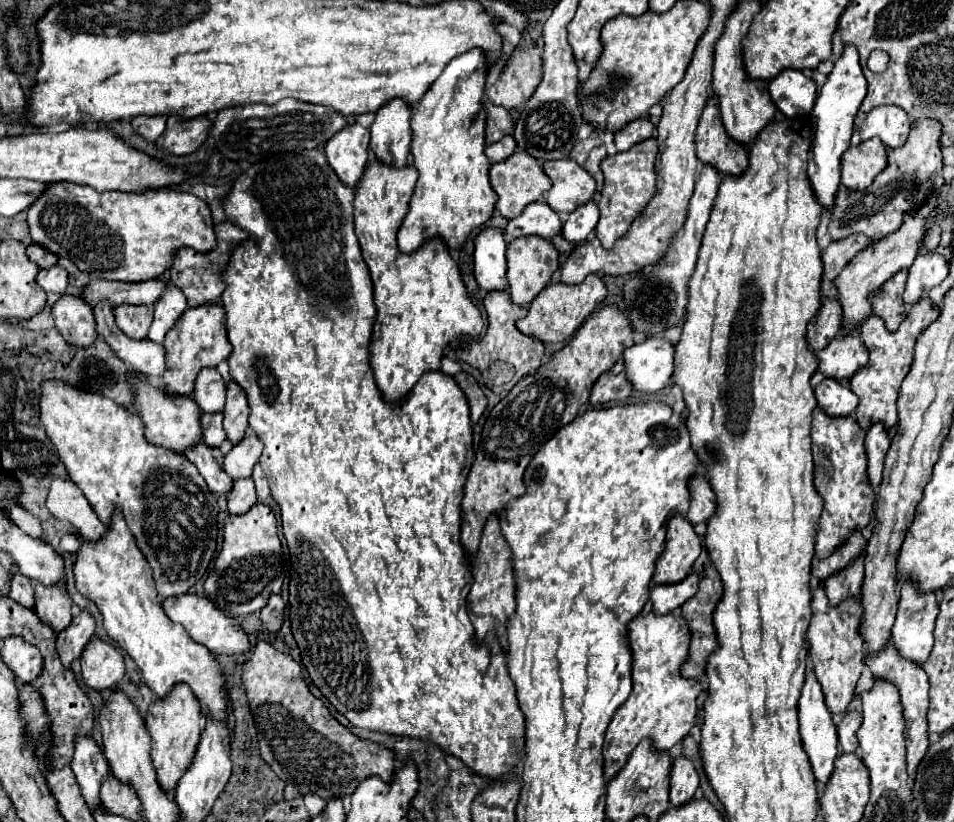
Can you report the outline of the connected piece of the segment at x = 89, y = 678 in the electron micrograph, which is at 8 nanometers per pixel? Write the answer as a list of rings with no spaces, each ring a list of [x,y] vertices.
[[[93,639],[81,655],[81,671],[87,687],[103,691],[119,685],[125,675],[125,663],[113,645]]]

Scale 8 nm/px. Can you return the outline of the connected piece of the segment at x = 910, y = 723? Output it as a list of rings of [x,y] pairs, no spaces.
[[[889,643],[879,655],[867,657],[865,663],[869,665],[875,679],[883,679],[893,683],[899,689],[901,705],[903,705],[903,717],[905,717],[905,745],[907,745],[907,771],[913,777],[921,757],[925,755],[925,749],[929,747],[927,741],[927,707],[929,707],[929,683],[925,677],[925,671],[919,665],[913,665],[911,661],[901,661],[897,657],[897,649],[893,649],[893,643]]]

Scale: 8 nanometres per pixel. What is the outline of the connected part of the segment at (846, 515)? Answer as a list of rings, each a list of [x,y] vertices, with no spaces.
[[[821,407],[813,411],[811,427],[811,449],[815,475],[813,485],[823,497],[823,511],[817,521],[815,533],[815,557],[829,557],[829,553],[847,539],[847,535],[859,527],[863,529],[871,521],[873,489],[869,489],[869,479],[865,477],[865,431],[851,417],[831,417]]]

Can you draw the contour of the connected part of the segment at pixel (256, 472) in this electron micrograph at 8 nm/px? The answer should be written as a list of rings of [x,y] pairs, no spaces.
[[[259,465],[253,467],[253,481],[255,481],[255,489],[257,489],[257,501],[263,503],[269,497],[269,485],[267,485],[265,475],[263,475]]]

